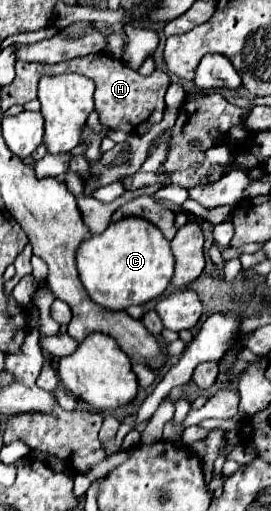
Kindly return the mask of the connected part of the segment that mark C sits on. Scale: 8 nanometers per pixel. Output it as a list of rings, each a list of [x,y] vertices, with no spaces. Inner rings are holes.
[[[122,217],[120,221],[112,221],[104,233],[88,235],[76,251],[76,265],[80,281],[86,287],[90,299],[102,305],[104,309],[118,309],[118,311],[130,305],[144,305],[160,297],[174,275],[174,257],[170,251],[170,241],[164,239],[162,231],[156,225],[152,225],[142,217]]]

